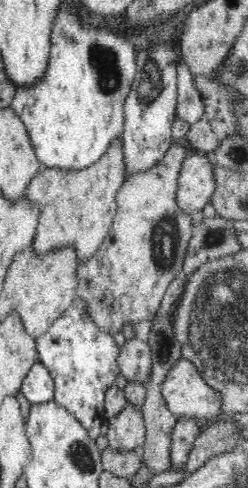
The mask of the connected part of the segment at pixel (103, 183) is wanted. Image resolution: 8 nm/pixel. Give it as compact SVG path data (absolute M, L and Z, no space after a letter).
M115 136L106 152L90 166L78 169L42 167L25 190L25 196L36 201L40 209L37 233L31 246L44 252L72 243L77 249L78 262L89 259L109 233L117 210L116 194L126 178L122 136Z

